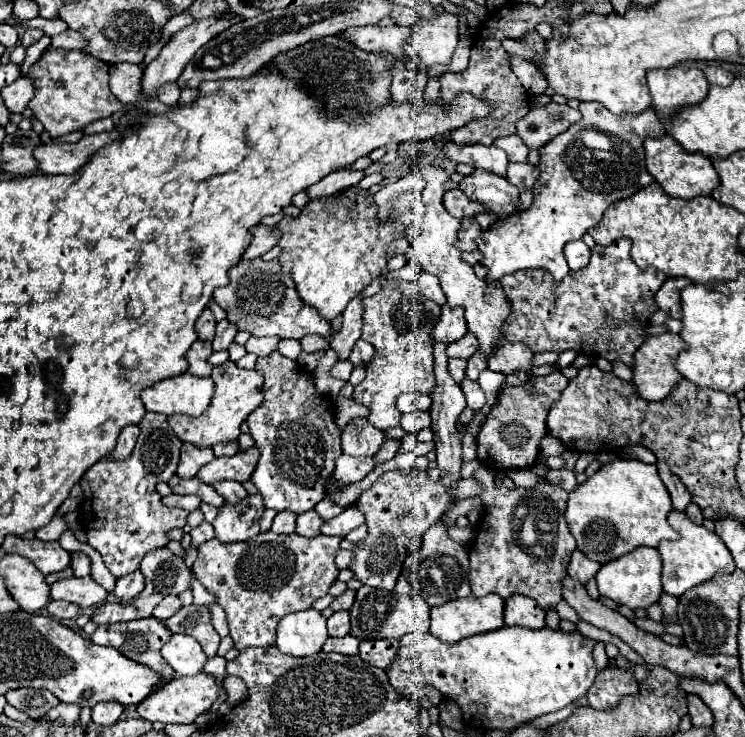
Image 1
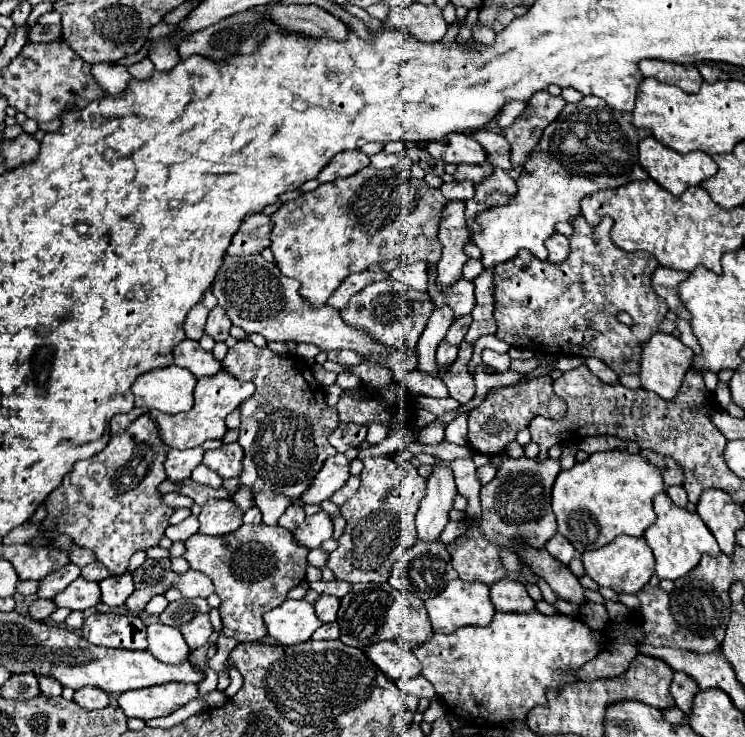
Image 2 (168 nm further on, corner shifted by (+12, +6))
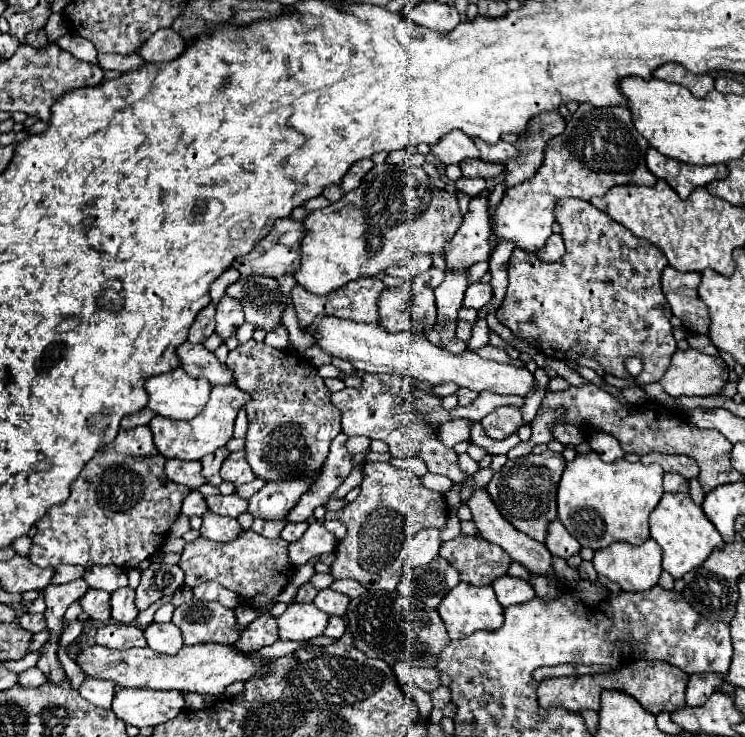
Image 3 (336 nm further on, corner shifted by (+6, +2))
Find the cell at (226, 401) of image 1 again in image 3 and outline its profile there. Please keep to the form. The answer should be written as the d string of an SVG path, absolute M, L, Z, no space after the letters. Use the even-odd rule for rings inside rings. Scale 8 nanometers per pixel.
M228 384L228 386L214 386L210 392L210 400L204 406L204 410L186 422L178 422L178 420L170 420L164 416L154 416L150 420L150 430L152 430L152 438L154 438L154 446L158 448L158 452L164 458L178 458L178 460L200 460L206 454L214 452L216 448L222 448L234 432L234 418L238 414L238 410L246 404L250 396L246 392L242 392L238 386Z

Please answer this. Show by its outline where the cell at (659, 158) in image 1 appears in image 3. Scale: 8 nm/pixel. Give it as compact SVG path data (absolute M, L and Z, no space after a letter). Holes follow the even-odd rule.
M648 148L646 152L646 166L654 176L666 180L684 200L690 196L694 188L706 186L712 180L728 176L726 166L690 166L690 164L672 160L668 156L662 156L654 148Z

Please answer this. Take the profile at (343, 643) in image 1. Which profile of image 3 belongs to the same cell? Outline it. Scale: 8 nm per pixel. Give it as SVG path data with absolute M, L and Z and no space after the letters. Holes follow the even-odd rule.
M332 616L332 618L328 620L328 626L326 626L326 630L324 630L324 636L330 636L330 638L338 640L338 638L344 634L344 630L346 630L344 620L338 618L338 616Z

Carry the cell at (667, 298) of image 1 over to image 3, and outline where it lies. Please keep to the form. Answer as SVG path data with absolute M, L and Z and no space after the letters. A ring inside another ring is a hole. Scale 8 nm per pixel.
M666 266L662 272L662 290L672 308L672 314L682 320L682 326L692 334L708 334L710 316L706 304L698 298L698 272L680 272Z

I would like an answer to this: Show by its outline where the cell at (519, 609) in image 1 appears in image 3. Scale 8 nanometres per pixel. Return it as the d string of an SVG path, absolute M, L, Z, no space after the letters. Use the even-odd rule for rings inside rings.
M508 574L494 580L492 588L496 592L498 602L504 608L512 606L512 604L524 604L524 602L534 598L534 588L532 588L532 584L528 580L518 580L518 578L512 578Z

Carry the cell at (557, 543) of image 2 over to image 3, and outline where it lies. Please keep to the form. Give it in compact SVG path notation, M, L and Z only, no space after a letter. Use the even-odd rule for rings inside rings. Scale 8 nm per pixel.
M552 520L546 534L546 548L560 558L570 558L580 552L580 544L576 538L568 534L568 530L560 524L560 520Z

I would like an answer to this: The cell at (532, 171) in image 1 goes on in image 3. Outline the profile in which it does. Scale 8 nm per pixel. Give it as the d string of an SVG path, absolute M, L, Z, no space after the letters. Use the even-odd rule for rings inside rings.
M472 198L468 212L464 214L462 226L454 238L444 246L446 270L460 272L476 262L488 260L490 256L490 218L488 198Z

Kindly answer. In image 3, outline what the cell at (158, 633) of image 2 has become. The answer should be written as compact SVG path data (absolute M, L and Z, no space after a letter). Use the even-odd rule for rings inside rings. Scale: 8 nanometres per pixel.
M152 622L146 630L144 630L148 648L152 648L158 654L176 654L184 642L182 642L182 632L176 624L168 622L168 624L156 624Z

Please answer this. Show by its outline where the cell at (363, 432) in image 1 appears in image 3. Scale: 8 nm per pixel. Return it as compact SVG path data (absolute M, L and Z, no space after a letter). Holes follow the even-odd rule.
M352 436L352 438L348 438L348 442L346 442L346 448L348 448L348 452L350 452L352 456L366 452L368 446L370 446L370 438L366 438L366 436Z

